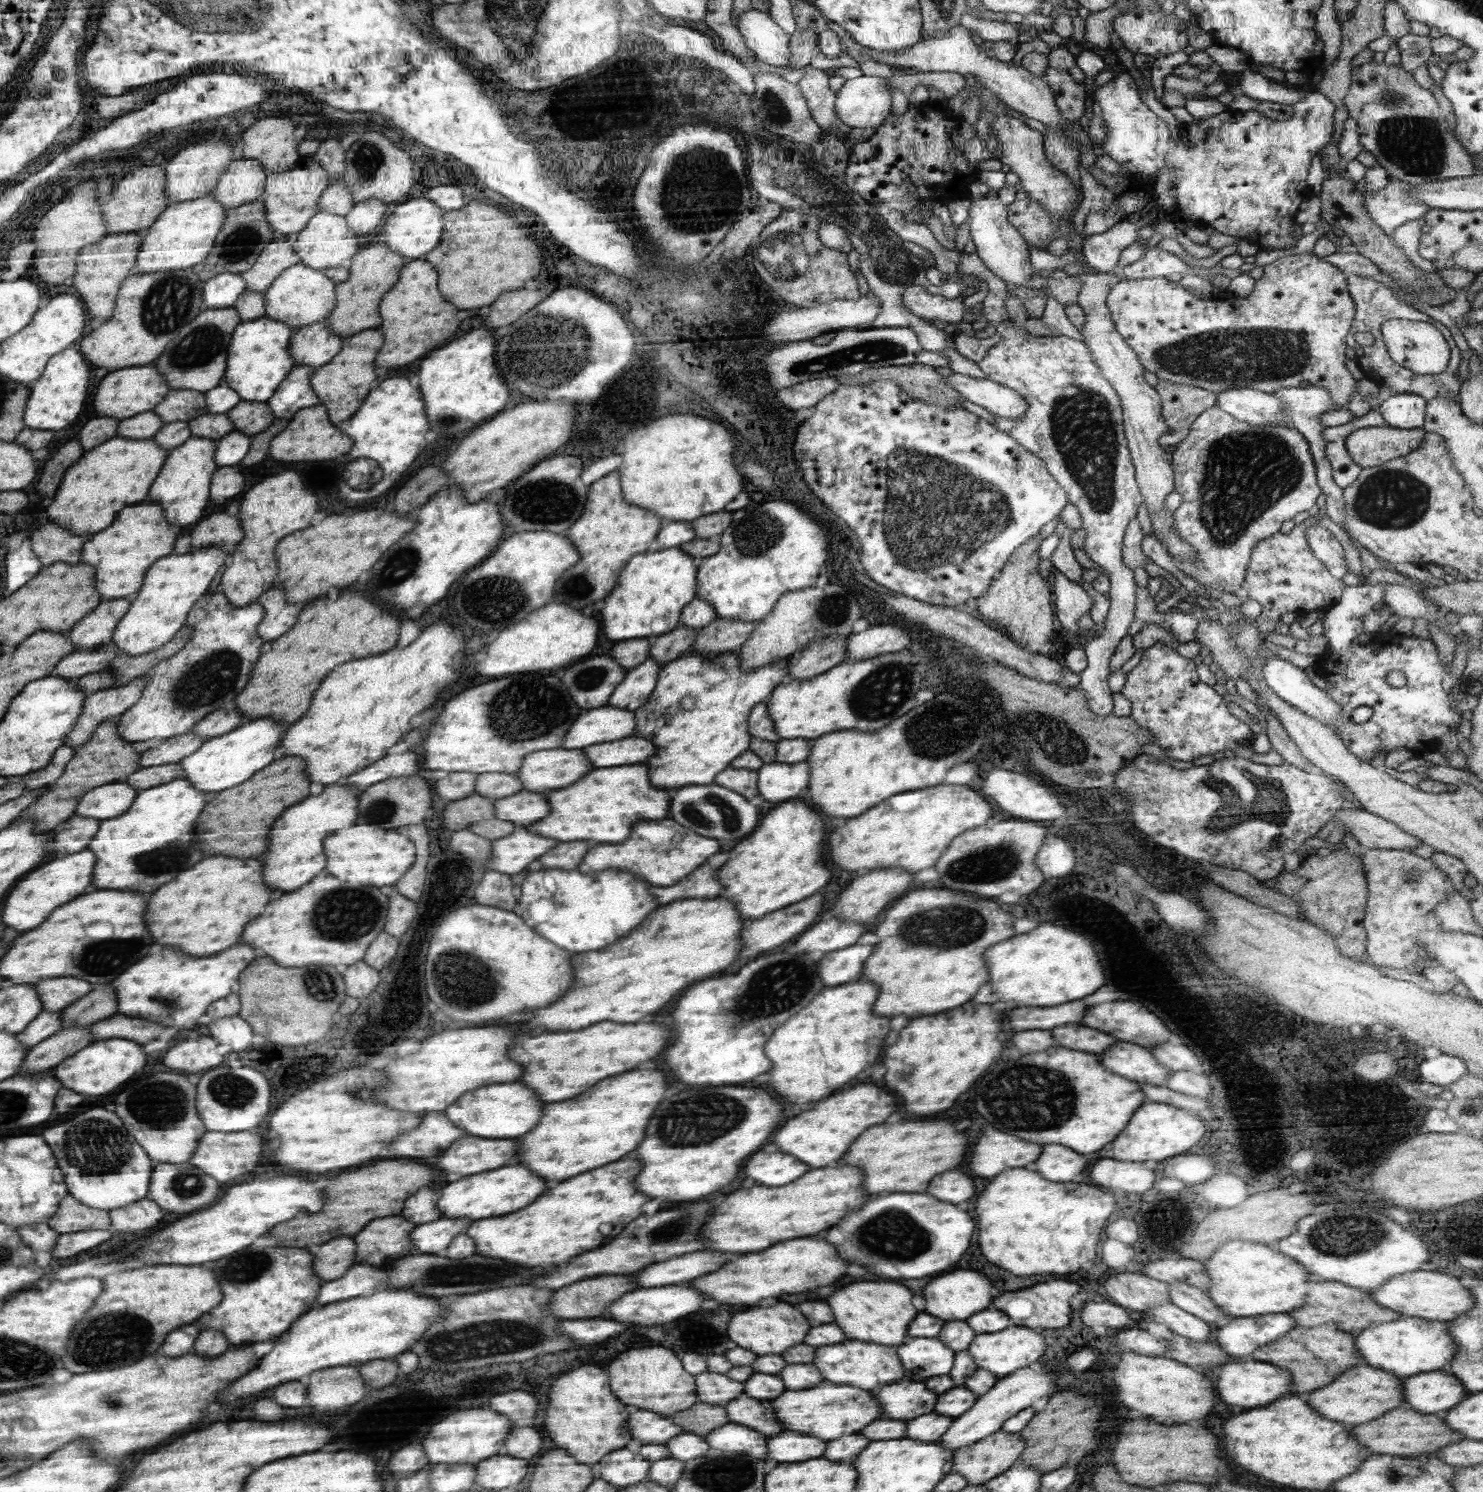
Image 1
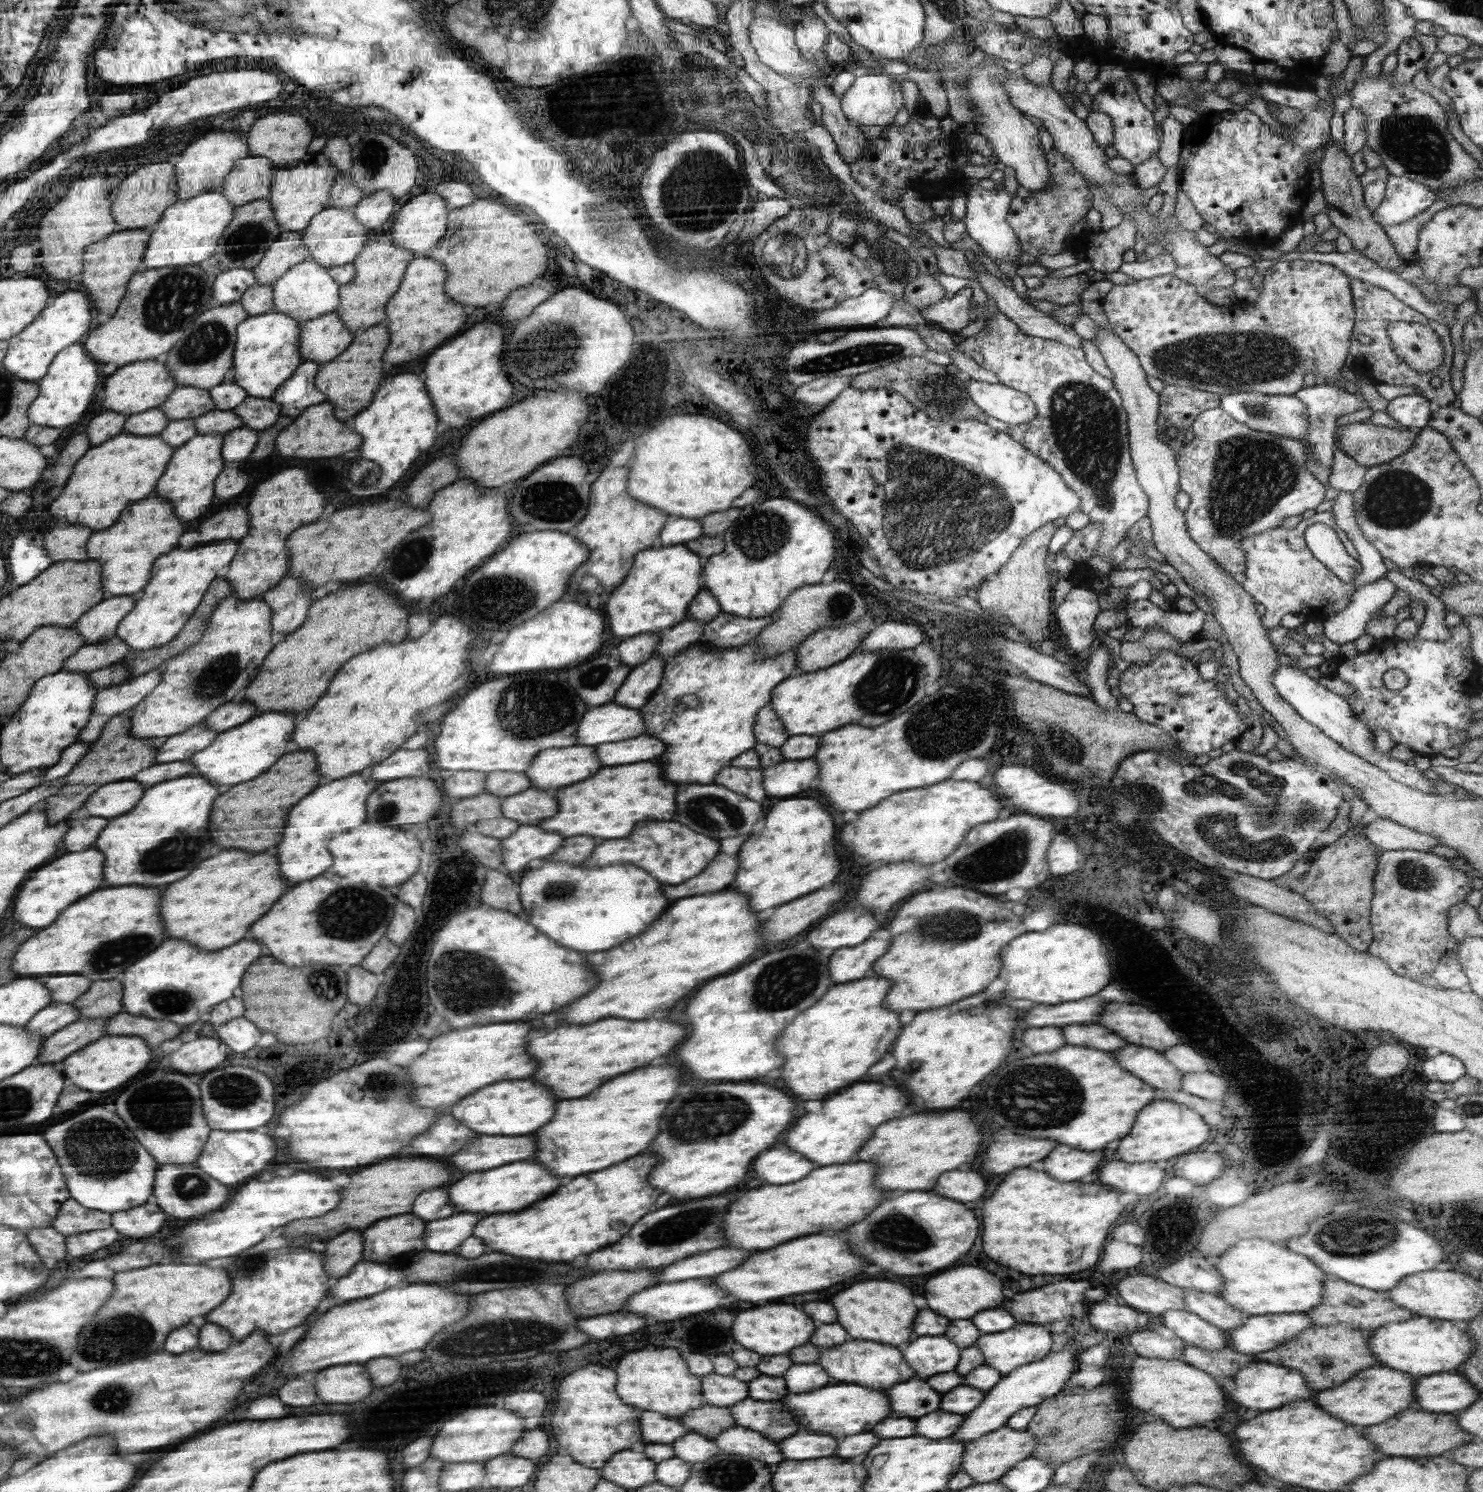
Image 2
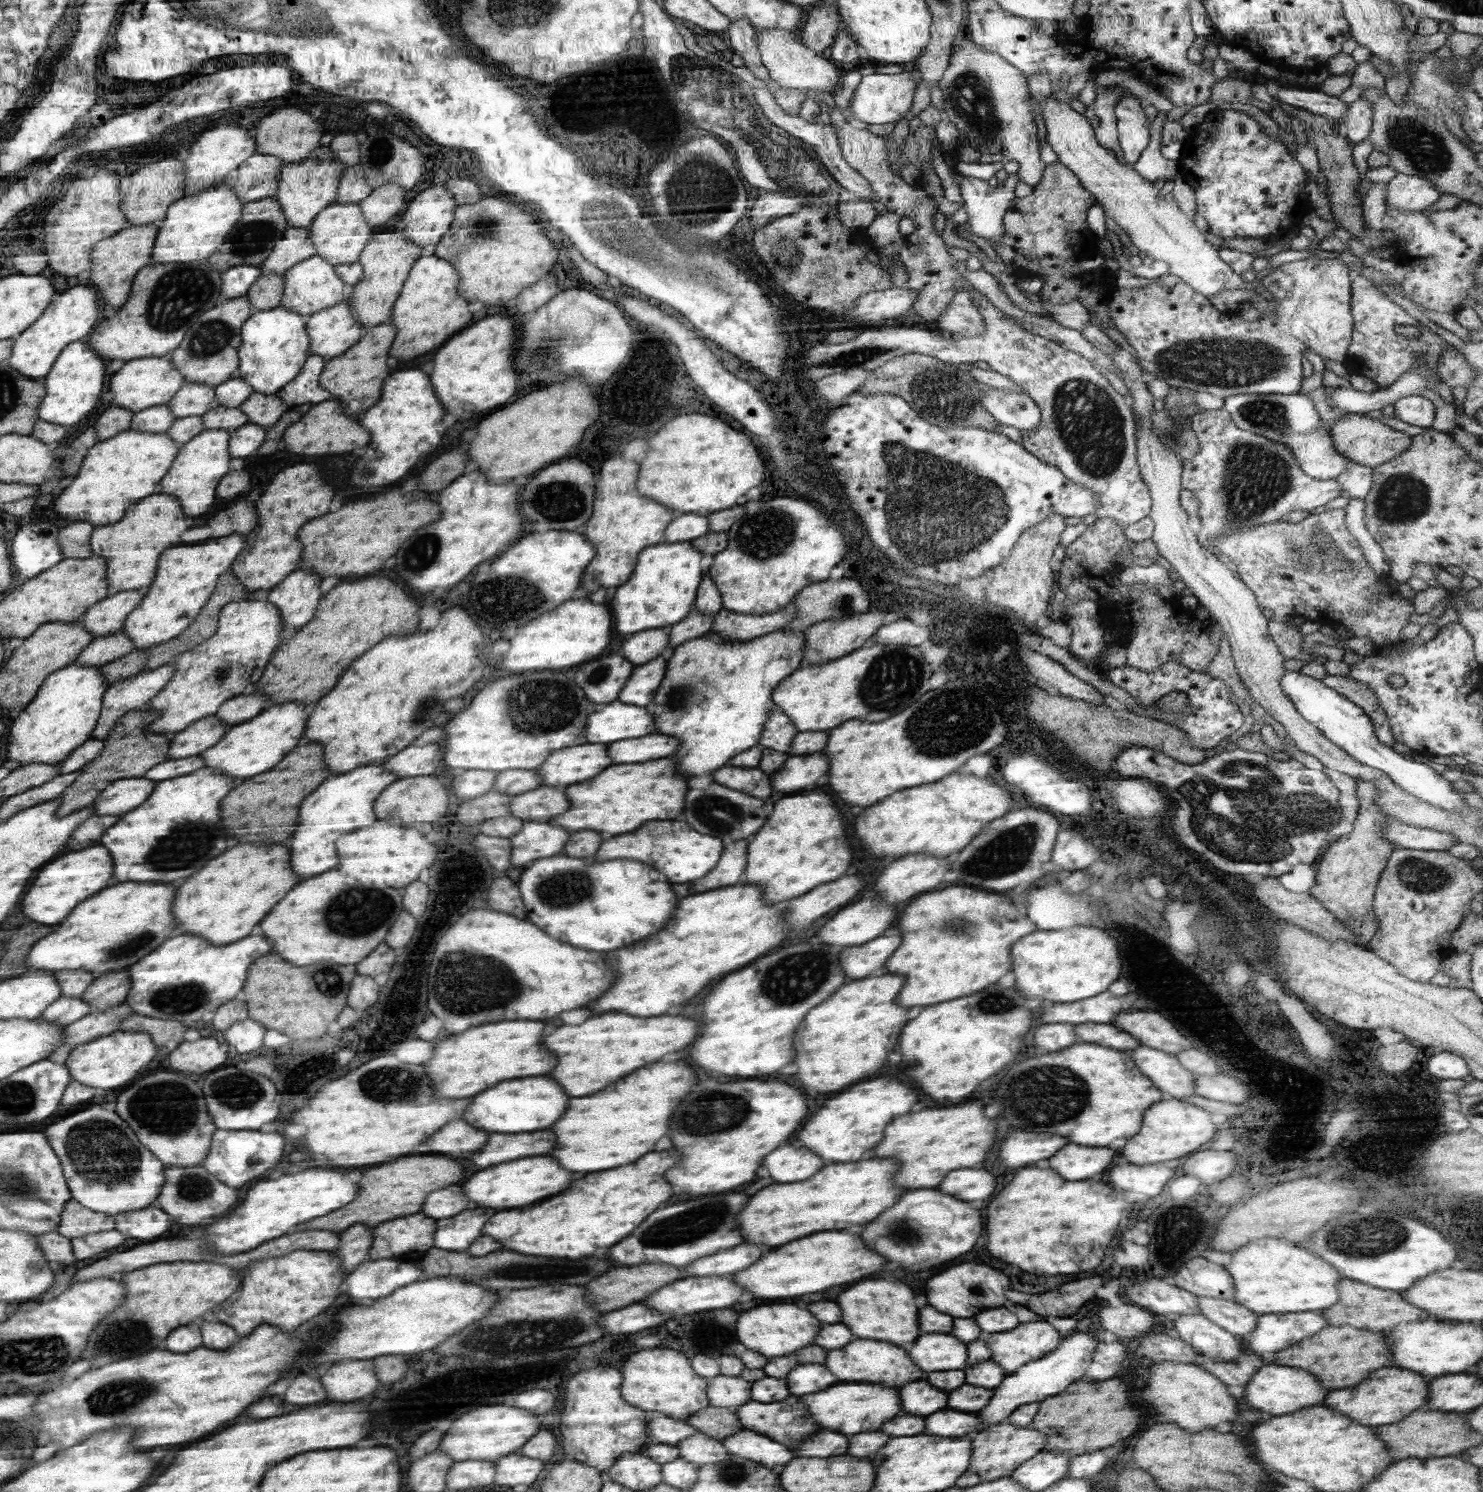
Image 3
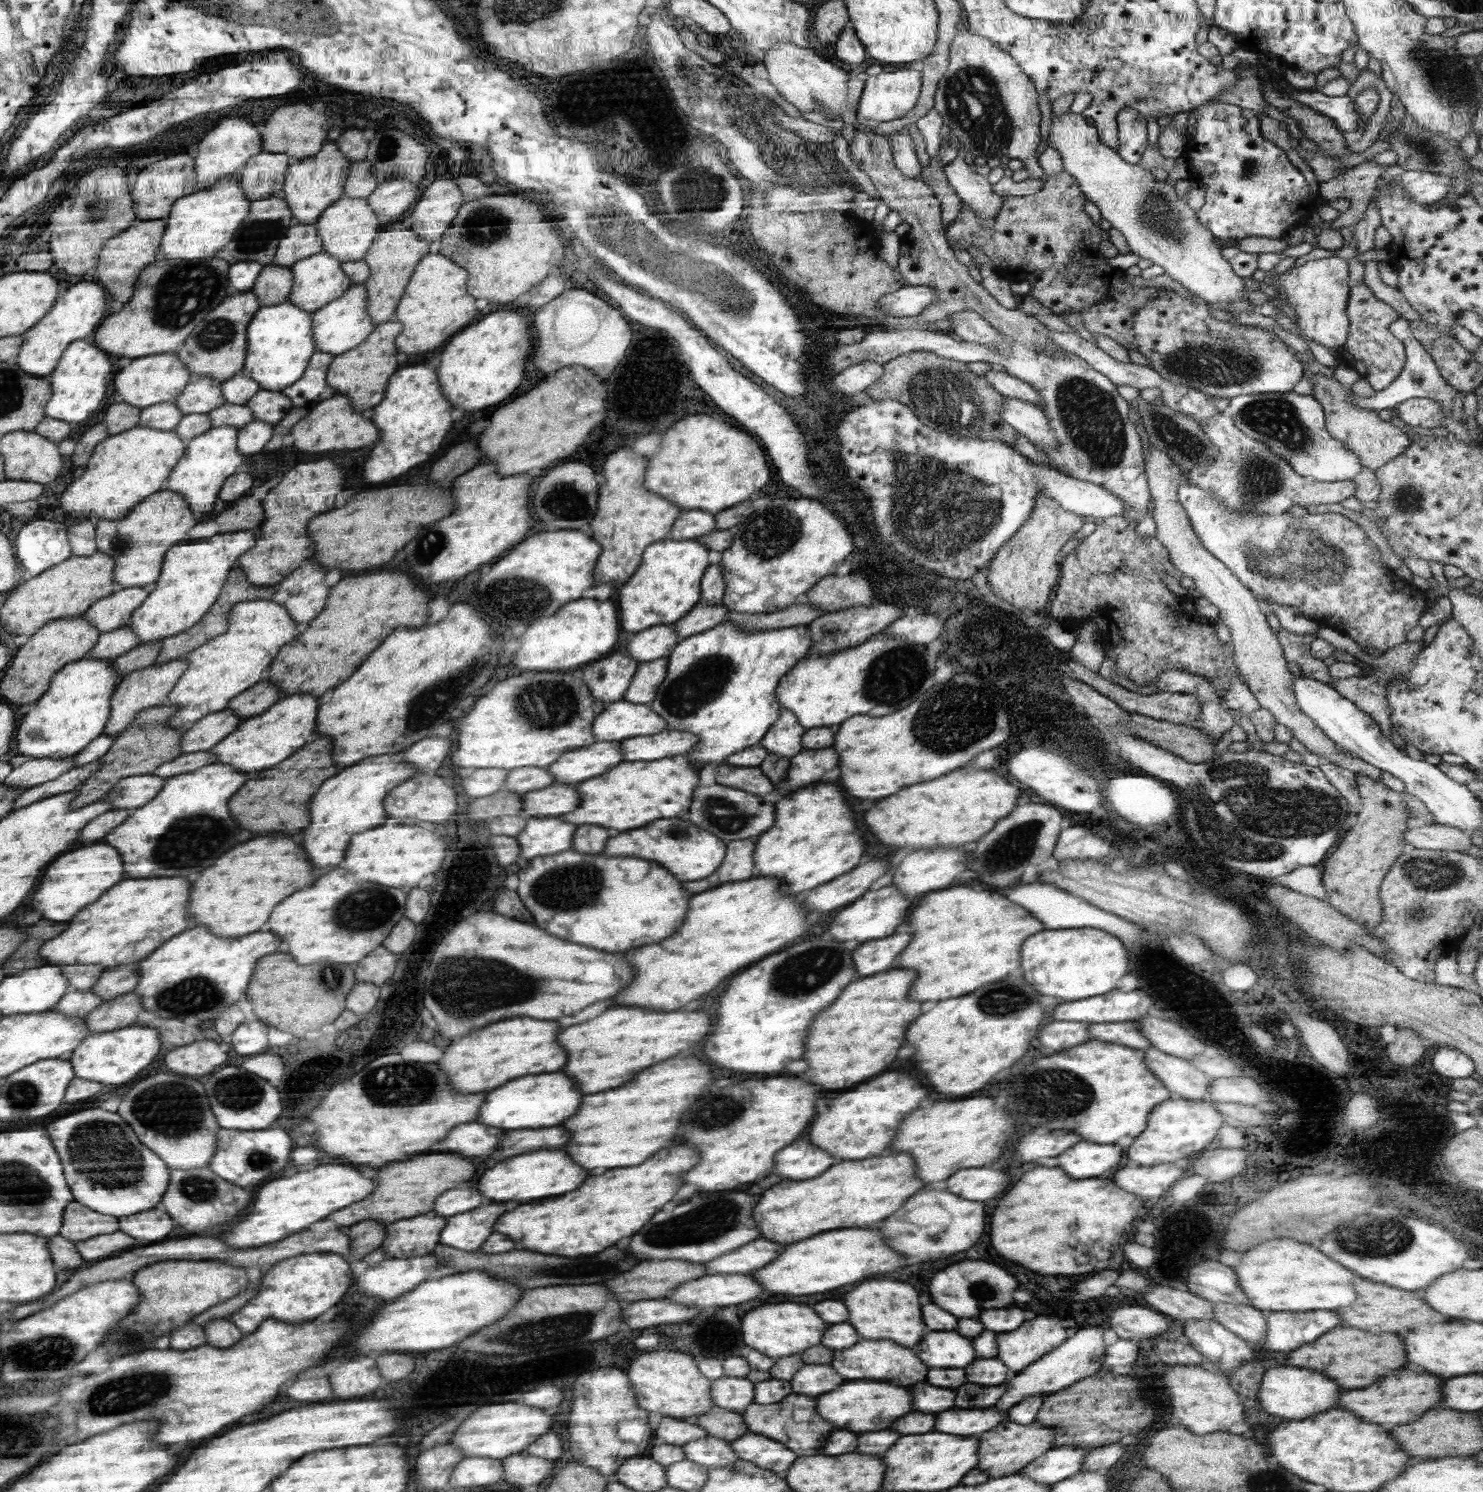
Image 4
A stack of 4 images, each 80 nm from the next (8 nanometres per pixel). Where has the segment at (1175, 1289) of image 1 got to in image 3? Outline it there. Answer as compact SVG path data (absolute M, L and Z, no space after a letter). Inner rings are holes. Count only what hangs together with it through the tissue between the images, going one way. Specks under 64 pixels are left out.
M1200 1296L1199 1307L1202 1315L1239 1338L1247 1338L1258 1322L1259 1315L1236 1301Z

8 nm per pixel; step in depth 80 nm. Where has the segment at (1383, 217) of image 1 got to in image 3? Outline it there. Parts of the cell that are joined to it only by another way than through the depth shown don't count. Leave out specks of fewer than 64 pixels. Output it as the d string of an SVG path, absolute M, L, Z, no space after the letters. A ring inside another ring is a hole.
M1398 173L1386 191L1388 216L1396 211L1426 211L1440 198L1441 190L1424 177Z

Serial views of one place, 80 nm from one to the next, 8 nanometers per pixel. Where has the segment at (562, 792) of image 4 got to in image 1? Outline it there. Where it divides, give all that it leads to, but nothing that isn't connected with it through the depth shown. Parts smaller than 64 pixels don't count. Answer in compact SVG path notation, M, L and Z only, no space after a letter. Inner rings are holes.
M524 790L522 794L514 794L510 798L500 798L494 804L498 818L520 826L530 826L548 814L546 796L528 790Z

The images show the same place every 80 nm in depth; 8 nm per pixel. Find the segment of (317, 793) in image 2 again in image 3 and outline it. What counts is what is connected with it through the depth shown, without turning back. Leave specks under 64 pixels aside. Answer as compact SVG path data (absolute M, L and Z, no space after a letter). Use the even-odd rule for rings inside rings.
M382 763L352 770L350 774L335 774L326 779L312 794L303 801L299 809L298 830L290 838L290 858L294 858L294 870L300 876L314 876L336 868L338 856L334 842L342 834L350 834L358 828L368 828L376 822L377 812L374 804L387 786L393 785L398 775L391 773Z

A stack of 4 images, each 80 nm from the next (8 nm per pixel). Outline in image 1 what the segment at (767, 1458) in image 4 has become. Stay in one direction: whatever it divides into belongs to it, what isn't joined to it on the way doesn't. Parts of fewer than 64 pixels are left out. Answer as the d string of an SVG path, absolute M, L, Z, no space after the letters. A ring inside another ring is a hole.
M726 1424L714 1432L704 1436L711 1448L725 1450L726 1452L744 1452L752 1458L766 1460L766 1438L746 1426Z

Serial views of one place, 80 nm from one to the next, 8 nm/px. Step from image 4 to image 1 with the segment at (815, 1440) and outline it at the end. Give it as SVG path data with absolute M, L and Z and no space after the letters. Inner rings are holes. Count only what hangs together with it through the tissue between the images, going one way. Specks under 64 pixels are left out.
M742 1394L738 1400L732 1400L725 1408L730 1410L729 1419L736 1424L744 1424L764 1436L780 1434L782 1426L776 1422L774 1408L768 1400L754 1400L746 1394Z

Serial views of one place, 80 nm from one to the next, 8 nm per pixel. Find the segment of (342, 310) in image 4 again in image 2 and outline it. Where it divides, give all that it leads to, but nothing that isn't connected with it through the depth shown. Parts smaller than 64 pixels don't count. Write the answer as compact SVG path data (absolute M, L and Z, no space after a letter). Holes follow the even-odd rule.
M336 312L300 323L302 361L313 360L323 365L344 353L355 340L356 333L345 325Z

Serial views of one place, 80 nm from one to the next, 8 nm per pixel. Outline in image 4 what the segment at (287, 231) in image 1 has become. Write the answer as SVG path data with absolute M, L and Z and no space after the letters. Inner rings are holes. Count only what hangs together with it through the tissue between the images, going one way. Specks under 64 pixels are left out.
M335 141L326 142L313 157L292 161L287 169L282 197L289 204L295 223L315 224L330 205L340 200L351 163L349 156L339 149Z

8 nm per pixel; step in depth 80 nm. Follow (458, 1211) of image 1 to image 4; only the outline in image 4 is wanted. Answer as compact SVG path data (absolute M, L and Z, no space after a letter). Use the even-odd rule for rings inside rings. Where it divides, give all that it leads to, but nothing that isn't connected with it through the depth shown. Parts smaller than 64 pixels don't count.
M536 1150L522 1156L512 1156L502 1164L496 1164L494 1168L486 1170L478 1178L478 1190L482 1196L494 1200L494 1202L530 1202L538 1198L550 1198L560 1196L572 1190L578 1190L590 1170L578 1166L570 1156L566 1156L560 1150Z

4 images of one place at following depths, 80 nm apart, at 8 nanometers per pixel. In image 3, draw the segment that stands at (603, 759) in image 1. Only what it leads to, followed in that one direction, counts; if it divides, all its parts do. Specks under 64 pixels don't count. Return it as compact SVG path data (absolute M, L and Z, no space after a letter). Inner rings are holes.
M652 734L646 738L632 738L614 742L608 746L610 758L614 764L634 764L634 762L648 762L656 758L672 756L680 748L680 740L666 734Z

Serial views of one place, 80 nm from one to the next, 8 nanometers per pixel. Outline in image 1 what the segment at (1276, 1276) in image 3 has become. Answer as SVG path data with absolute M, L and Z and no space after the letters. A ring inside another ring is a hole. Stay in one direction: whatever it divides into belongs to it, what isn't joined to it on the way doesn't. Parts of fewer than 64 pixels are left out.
M1228 1242L1214 1252L1210 1260L1203 1262L1210 1277L1208 1296L1233 1317L1252 1317L1262 1314L1278 1314L1296 1310L1306 1302L1309 1288L1309 1272L1276 1250L1256 1242Z

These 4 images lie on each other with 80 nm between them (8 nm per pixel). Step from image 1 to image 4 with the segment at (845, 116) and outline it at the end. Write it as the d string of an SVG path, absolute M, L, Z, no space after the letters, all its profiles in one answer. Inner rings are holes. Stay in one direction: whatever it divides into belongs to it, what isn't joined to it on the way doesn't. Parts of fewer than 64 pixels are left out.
M899 67L894 72L882 71L878 75L866 75L863 92L859 97L859 106L857 116L870 124L888 122L906 116L918 102L922 88L922 75L916 69L908 67Z

